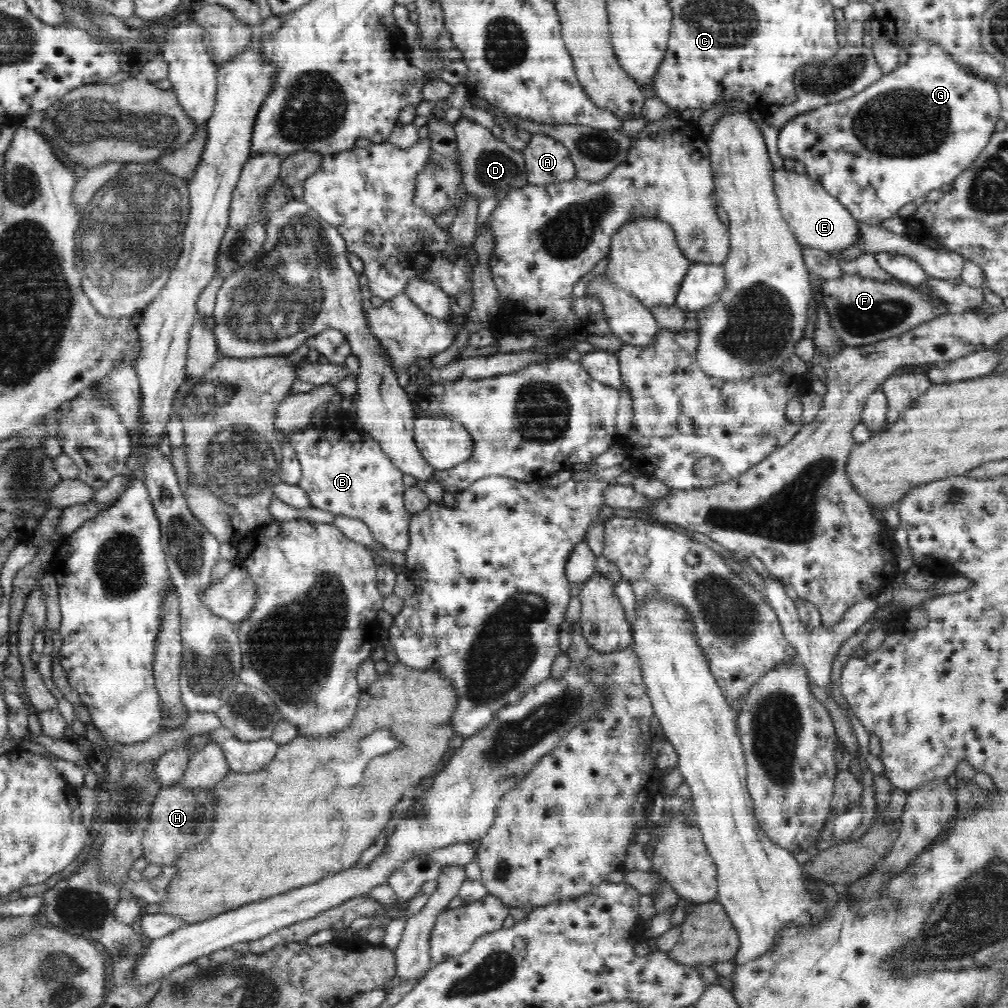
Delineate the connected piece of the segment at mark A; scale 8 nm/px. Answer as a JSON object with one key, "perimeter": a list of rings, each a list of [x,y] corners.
{"perimeter":[[[533,134],[523,151],[528,185],[559,184],[576,179],[576,168],[568,149],[551,136]]]}

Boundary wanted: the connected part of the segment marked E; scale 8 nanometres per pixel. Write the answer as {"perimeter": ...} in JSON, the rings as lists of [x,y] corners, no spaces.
{"perimeter":[[[783,167],[774,170],[772,180],[781,214],[794,237],[803,247],[840,253],[860,240],[861,223],[854,220],[846,207],[833,199],[824,188],[814,183],[807,174],[801,175],[795,171],[785,170]]]}

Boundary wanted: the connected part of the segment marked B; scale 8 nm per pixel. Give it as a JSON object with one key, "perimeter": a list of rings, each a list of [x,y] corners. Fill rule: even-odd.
{"perimeter":[[[360,425],[360,440],[340,440],[335,432],[304,430],[291,436],[292,447],[302,466],[298,485],[308,493],[310,504],[335,516],[359,518],[375,540],[388,550],[406,552],[409,544],[409,518],[404,502],[404,472],[394,467],[380,443]]]}

